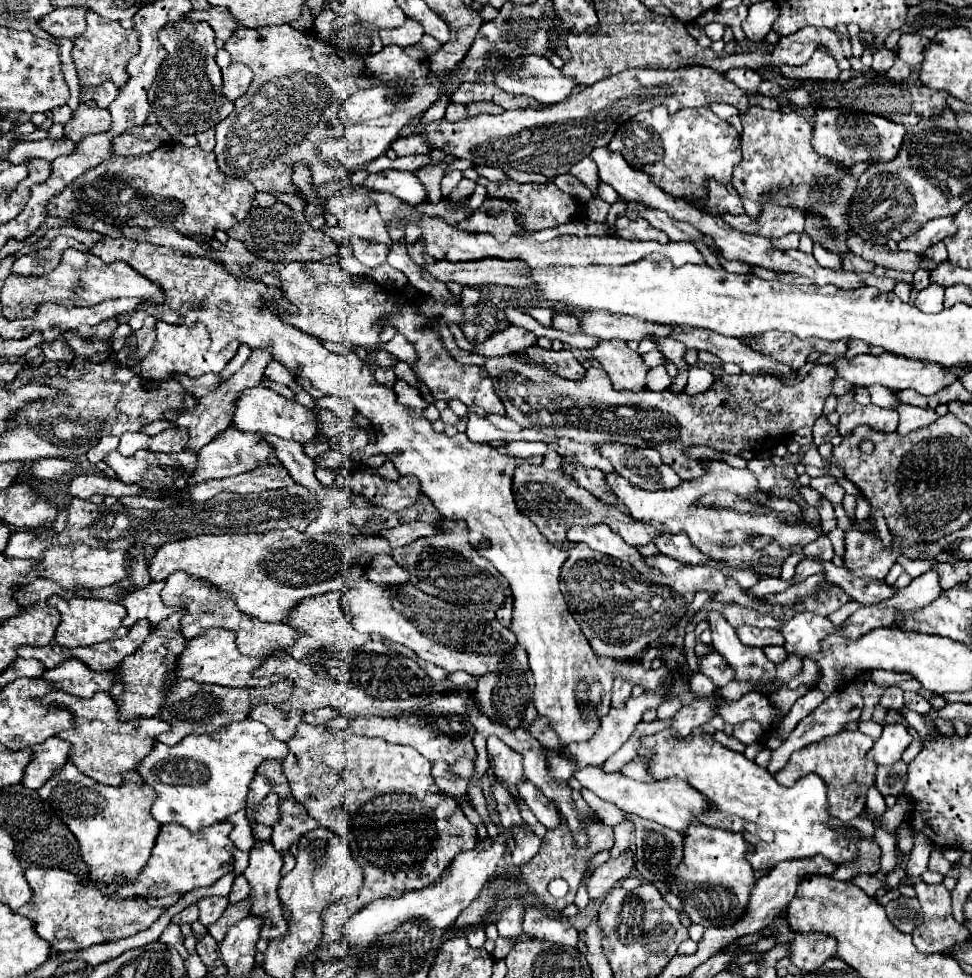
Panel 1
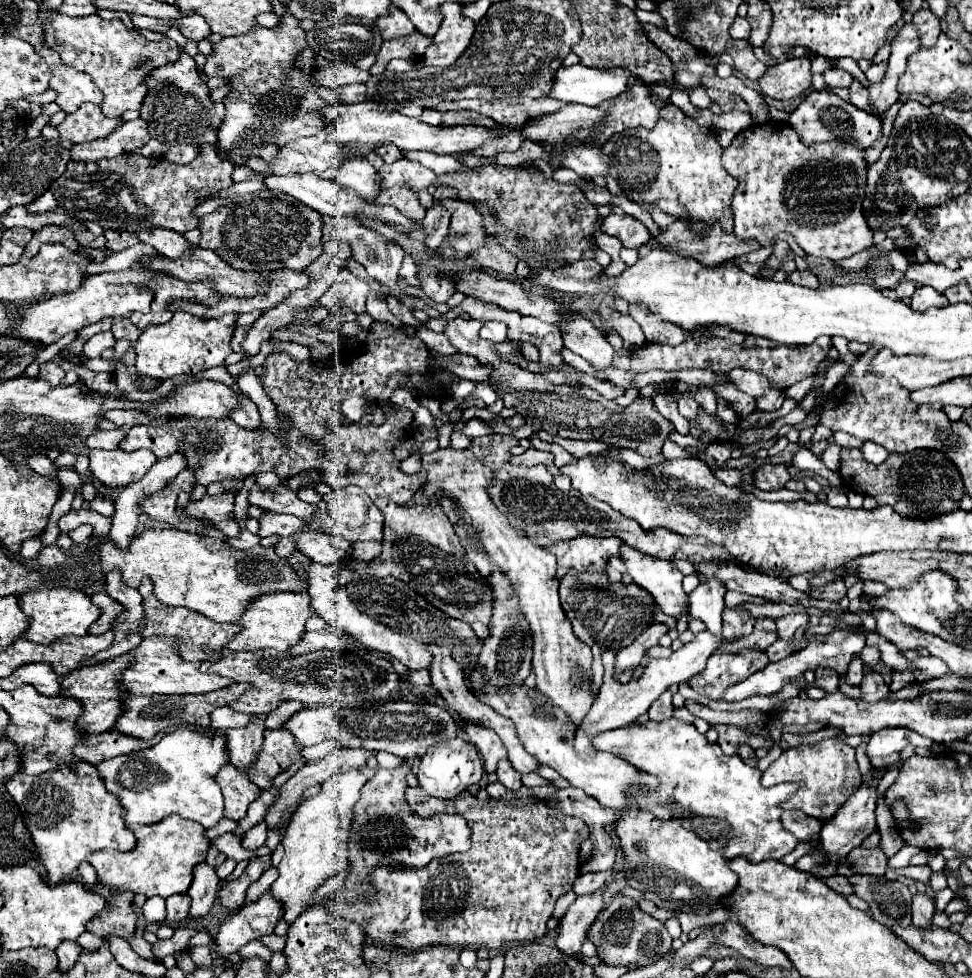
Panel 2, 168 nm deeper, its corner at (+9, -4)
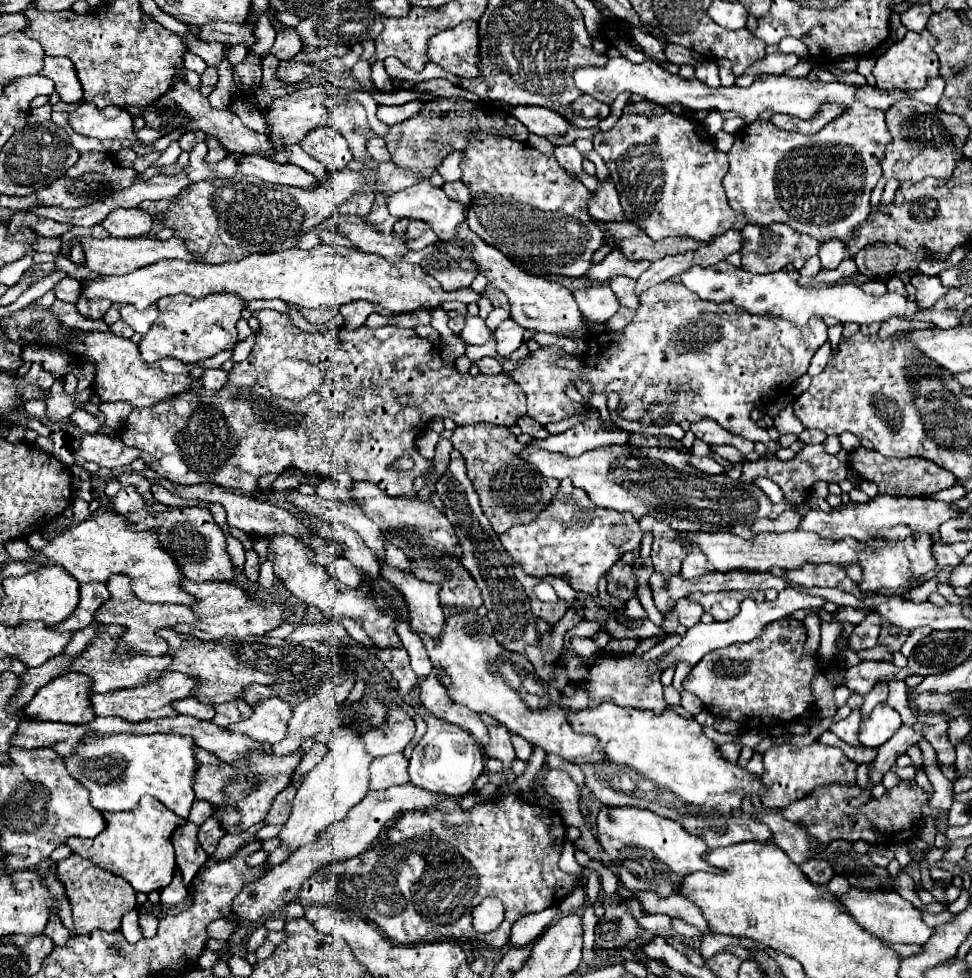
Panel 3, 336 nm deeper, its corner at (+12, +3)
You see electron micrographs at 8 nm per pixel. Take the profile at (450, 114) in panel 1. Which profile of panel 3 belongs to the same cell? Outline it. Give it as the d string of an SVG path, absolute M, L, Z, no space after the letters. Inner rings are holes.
M414 100L402 104L402 106L382 106L382 104L380 104L376 116L378 116L378 120L384 122L386 126L392 126L392 124L398 124L398 122L410 118L418 108L420 108L420 104L414 102Z

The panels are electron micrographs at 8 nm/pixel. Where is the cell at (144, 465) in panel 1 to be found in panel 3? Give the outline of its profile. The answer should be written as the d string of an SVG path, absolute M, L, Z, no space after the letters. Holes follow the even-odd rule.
M100 432L84 434L80 440L78 454L86 462L94 462L110 470L120 468L120 466L130 466L132 460L140 458L140 452L136 448L128 448L122 440L104 436Z

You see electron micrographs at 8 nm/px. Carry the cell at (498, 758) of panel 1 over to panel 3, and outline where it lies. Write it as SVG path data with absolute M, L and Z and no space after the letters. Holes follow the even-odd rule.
M432 672L420 680L418 688L420 688L420 704L428 712L432 712L436 718L440 718L444 722L464 728L480 744L488 742L488 730L486 730L486 724L480 720L480 716L476 712L472 712L470 708L464 708L464 706L452 702L446 694L446 688L440 684L440 680Z

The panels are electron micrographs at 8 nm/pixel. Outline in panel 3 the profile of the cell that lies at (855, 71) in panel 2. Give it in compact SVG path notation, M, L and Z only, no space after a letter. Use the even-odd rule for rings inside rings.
M941 76L931 78L928 85L920 90L907 91L908 97L919 100L931 106L937 106L945 89L945 82Z

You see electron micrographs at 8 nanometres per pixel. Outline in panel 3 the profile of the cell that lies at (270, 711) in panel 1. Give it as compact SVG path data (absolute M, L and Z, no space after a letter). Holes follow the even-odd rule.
M194 698L174 700L174 702L172 702L172 708L176 708L178 714L188 714L188 716L194 716L194 718L198 718L198 720L212 720L212 718L214 718L212 706L210 706L210 704L196 702Z

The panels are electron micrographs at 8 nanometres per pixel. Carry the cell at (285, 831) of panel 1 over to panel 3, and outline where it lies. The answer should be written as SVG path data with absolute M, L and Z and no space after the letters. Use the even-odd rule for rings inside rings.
M390 706L384 728L374 728L364 734L364 744L370 748L372 756L386 756L402 752L406 744L414 738L416 724L414 718L398 706Z

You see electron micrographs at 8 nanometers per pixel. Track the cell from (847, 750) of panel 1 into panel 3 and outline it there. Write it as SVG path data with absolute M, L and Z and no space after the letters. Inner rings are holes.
M820 742L810 746L770 746L764 752L764 774L760 776L762 784L766 786L764 794L752 796L752 804L756 808L784 808L804 796L808 796L814 788L824 784L856 784L856 764L850 762L840 748L832 748Z

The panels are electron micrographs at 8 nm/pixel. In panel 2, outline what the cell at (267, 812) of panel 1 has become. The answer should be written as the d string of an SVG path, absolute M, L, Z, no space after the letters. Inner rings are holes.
M225 765L219 771L217 783L221 785L225 797L225 817L235 821L243 819L243 815L247 815L247 807L261 795L261 789L239 775L233 765Z

